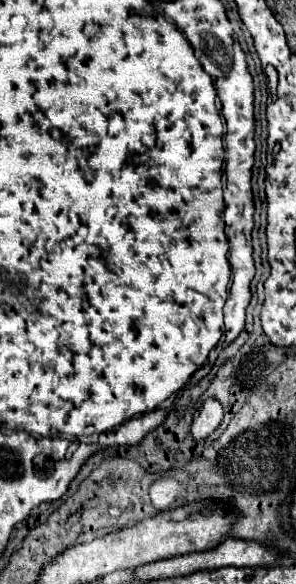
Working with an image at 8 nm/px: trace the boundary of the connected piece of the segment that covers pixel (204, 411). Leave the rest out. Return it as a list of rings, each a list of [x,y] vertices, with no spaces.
[[[207,398],[205,404],[193,416],[193,424],[191,424],[193,440],[197,442],[205,440],[223,422],[223,412],[225,412],[223,406],[215,398]]]

